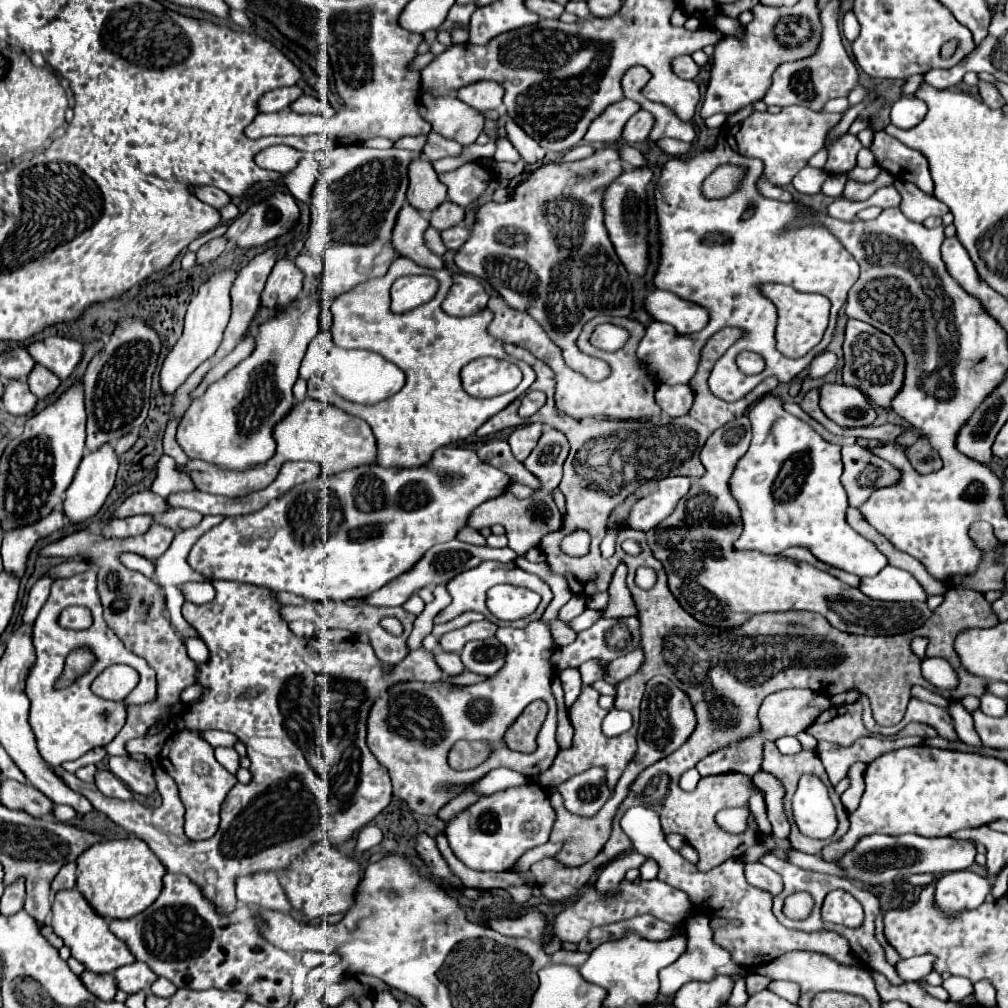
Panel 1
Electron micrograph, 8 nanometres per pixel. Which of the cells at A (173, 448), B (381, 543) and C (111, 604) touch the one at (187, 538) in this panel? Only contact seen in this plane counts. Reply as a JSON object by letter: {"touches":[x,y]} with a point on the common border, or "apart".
{"A":"apart","B":{"touches":[193,545]},"C":{"touches":[175,629]}}

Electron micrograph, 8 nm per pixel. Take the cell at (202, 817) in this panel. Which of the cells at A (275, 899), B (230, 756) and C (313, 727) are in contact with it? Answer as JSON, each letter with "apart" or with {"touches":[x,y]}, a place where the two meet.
{"A":"apart","B":{"touches":[221,763]},"C":{"touches":[184,806]}}

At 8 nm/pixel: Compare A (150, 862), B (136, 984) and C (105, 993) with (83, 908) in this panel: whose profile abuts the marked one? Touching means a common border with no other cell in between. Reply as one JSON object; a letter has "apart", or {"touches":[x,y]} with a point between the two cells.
{"A":{"touches":[89,904]},"B":{"touches":[124,965]},"C":{"touches":[98,972]}}

